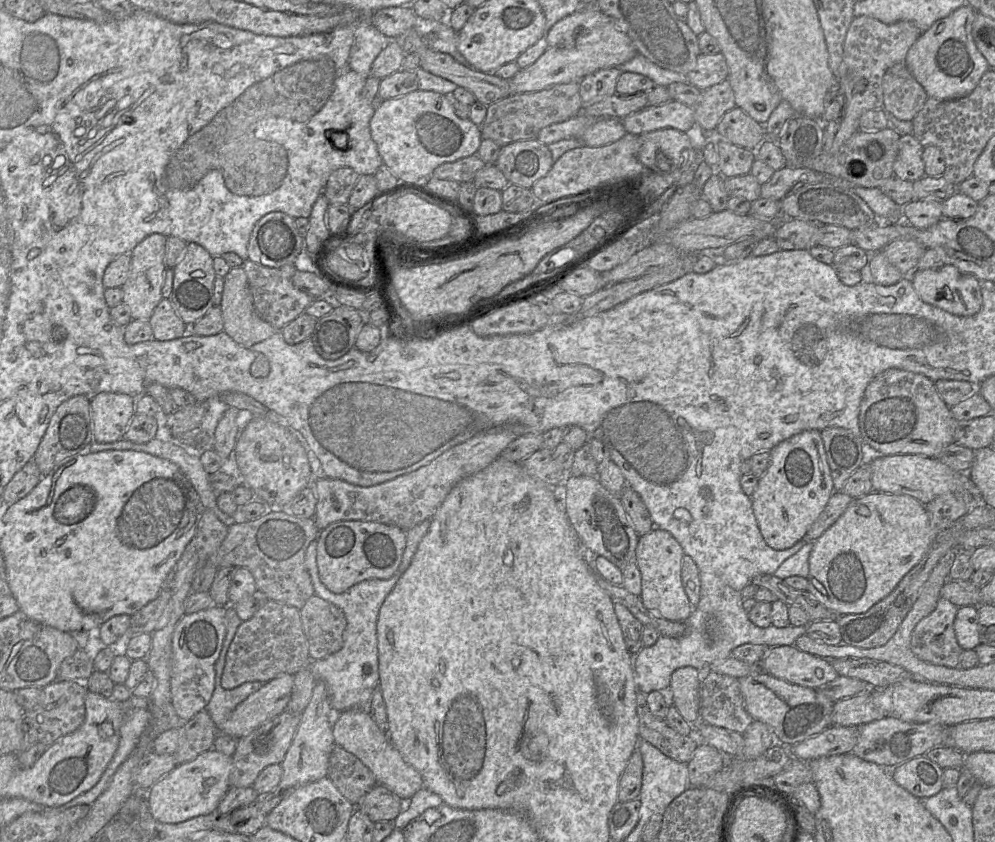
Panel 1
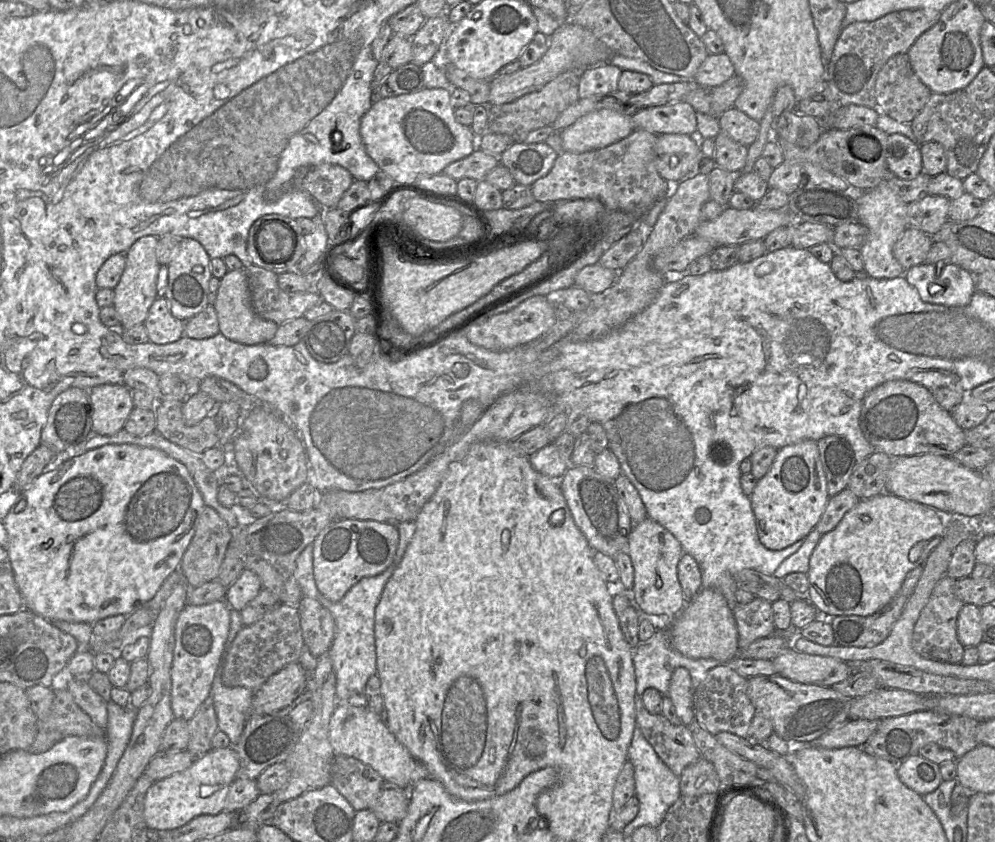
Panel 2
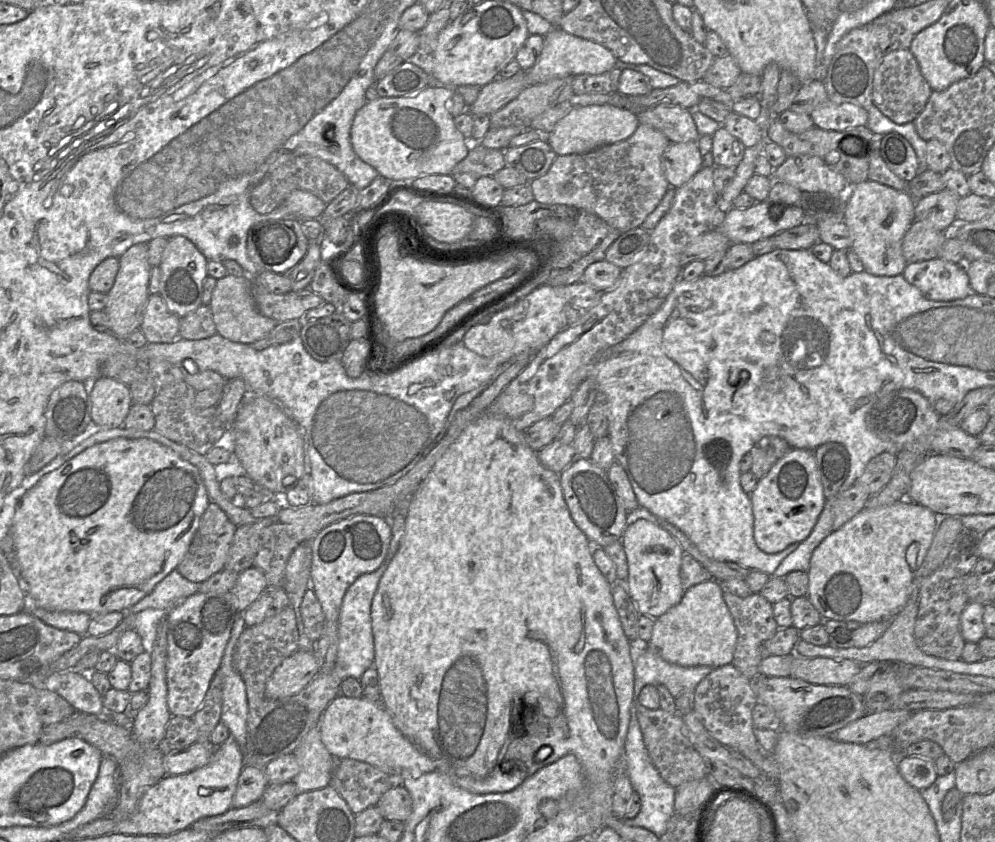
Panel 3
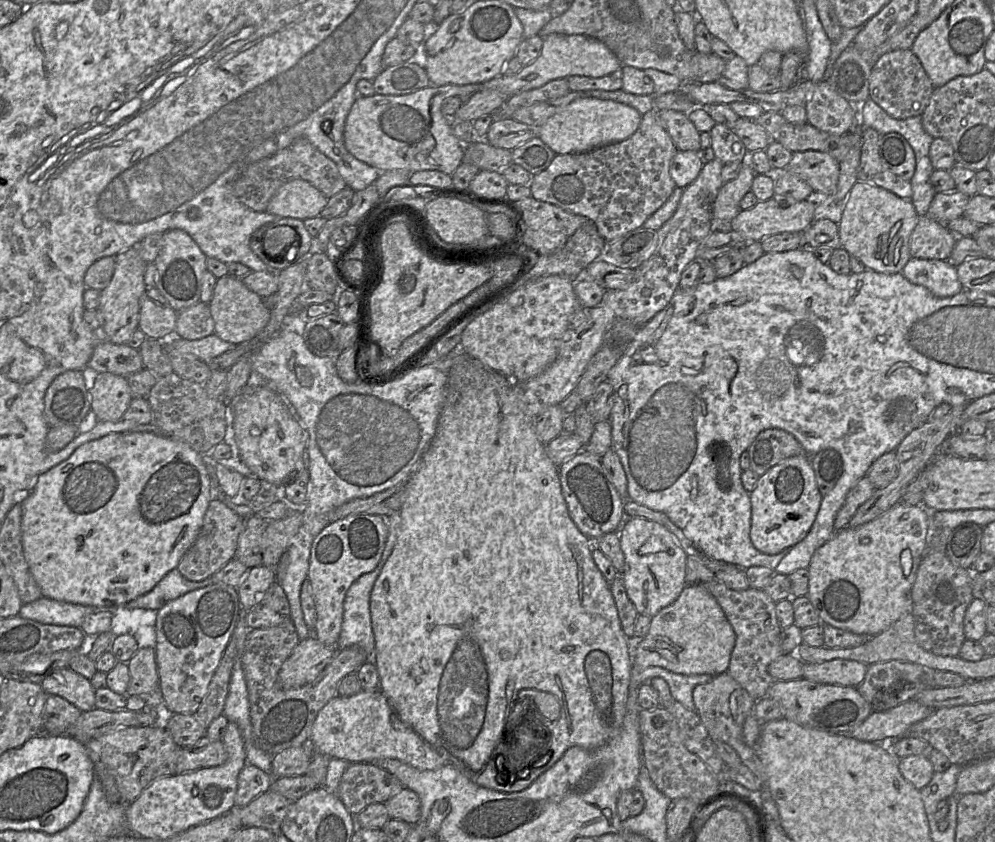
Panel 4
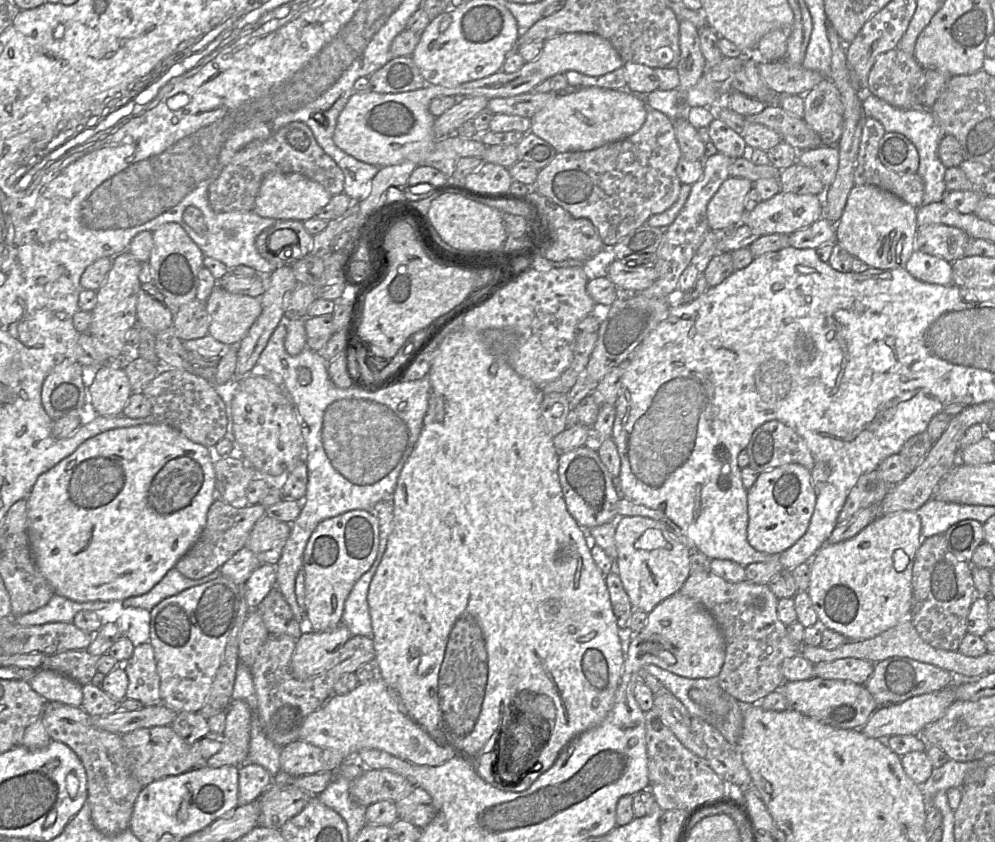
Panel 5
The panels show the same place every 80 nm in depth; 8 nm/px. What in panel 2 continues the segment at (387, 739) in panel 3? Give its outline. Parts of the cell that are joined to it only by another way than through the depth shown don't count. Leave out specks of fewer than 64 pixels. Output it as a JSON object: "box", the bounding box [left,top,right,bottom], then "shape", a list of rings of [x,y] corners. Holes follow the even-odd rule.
{"box":[328,703,428,790],"shape":[[[337,703],[329,722],[328,738],[335,754],[356,758],[373,768],[386,786],[409,790],[417,781],[428,777],[426,767],[400,744],[388,729],[383,717],[366,705]]]}

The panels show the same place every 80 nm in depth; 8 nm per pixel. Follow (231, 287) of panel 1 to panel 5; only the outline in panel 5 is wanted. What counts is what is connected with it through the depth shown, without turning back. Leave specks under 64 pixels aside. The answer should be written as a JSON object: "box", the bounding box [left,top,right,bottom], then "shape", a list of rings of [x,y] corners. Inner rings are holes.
{"box":[205,282,262,346],"shape":[[[218,282],[205,302],[210,317],[208,335],[226,346],[238,346],[262,311],[260,298],[237,295],[223,289]]]}

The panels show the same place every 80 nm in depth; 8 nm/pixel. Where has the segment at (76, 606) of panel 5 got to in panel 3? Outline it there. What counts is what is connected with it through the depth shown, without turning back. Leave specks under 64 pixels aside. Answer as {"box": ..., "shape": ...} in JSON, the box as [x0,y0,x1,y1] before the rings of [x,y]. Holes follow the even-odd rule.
{"box":[25,593,91,636],"shape":[[[25,593],[25,611],[37,617],[47,625],[75,632],[81,636],[87,635],[91,616],[85,612],[61,612],[44,609],[33,603]]]}

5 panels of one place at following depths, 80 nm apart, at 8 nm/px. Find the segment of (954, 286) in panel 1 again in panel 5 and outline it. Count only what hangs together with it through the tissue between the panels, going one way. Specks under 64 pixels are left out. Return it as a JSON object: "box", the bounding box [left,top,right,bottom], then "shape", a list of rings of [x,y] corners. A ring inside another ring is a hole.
{"box":[904,250,952,286],"shape":[[[914,250],[904,268],[922,282],[944,286],[952,284],[951,263],[943,258]]]}

